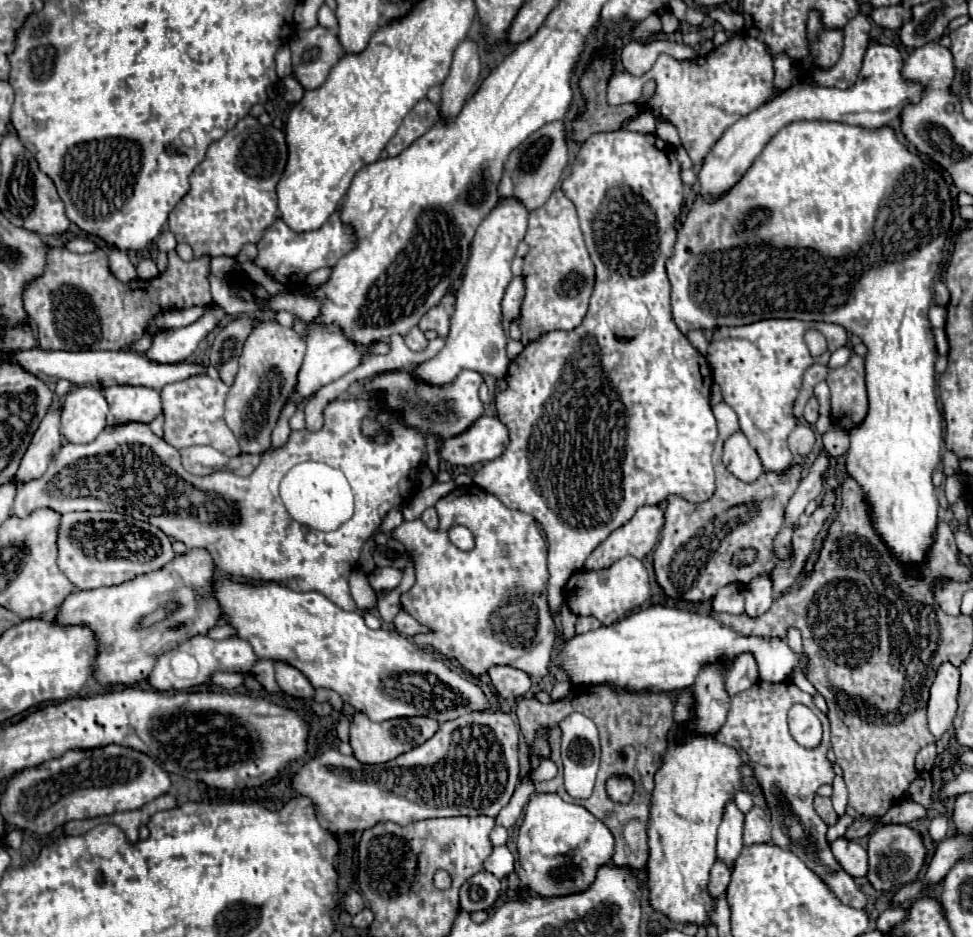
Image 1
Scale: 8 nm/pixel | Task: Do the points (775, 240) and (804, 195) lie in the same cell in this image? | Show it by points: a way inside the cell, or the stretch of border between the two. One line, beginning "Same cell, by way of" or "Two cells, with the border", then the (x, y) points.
Same cell, by way of (797, 228)

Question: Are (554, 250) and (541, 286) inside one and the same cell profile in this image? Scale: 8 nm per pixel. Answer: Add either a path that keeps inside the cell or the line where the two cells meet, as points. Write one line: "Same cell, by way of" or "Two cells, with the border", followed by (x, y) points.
Same cell, by way of (552, 271)

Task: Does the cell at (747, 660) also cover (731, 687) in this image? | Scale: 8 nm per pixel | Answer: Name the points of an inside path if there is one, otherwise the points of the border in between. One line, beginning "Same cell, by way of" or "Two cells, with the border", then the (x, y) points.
Same cell, by way of (740, 673)

